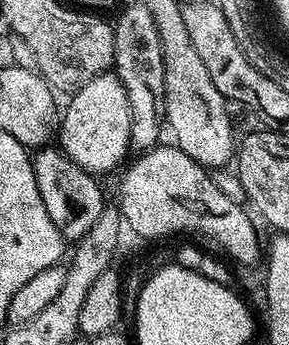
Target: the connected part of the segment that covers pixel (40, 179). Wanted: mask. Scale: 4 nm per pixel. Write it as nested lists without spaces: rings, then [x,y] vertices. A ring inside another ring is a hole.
[[[39,148],[33,154],[36,187],[40,187],[40,199],[44,199],[44,211],[48,211],[48,219],[56,223],[56,231],[60,231],[60,235],[67,242],[77,243],[102,214],[104,202],[102,202],[102,189],[98,186],[99,178],[87,169],[72,163],[61,148],[50,148]]]

